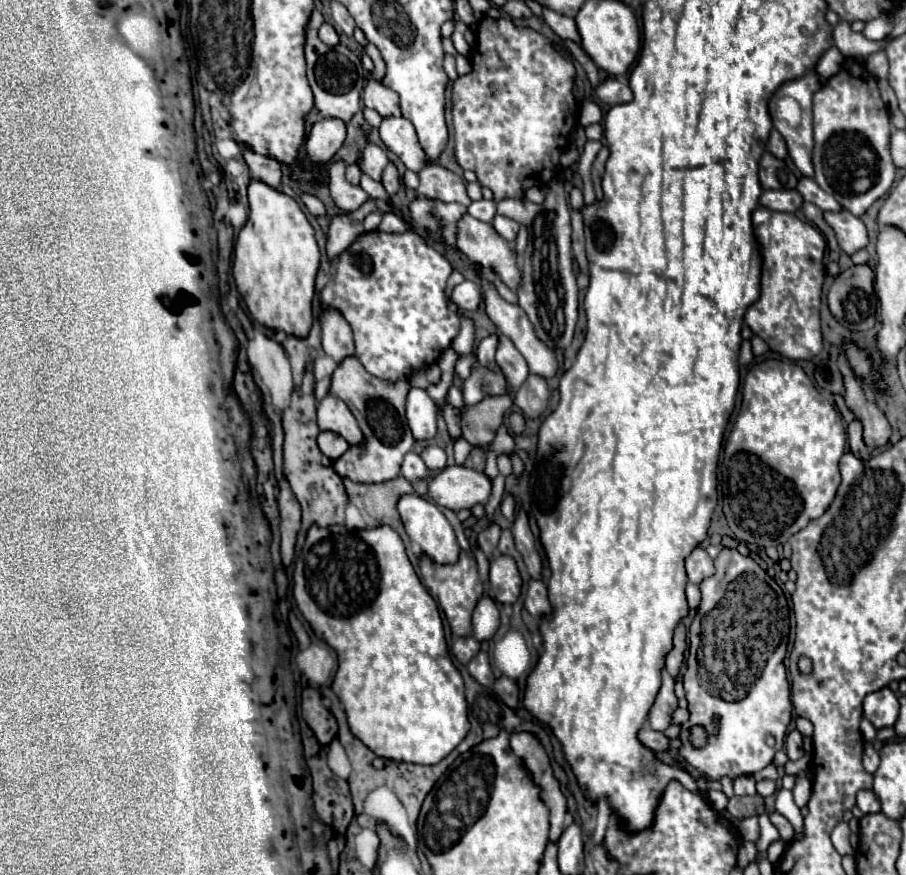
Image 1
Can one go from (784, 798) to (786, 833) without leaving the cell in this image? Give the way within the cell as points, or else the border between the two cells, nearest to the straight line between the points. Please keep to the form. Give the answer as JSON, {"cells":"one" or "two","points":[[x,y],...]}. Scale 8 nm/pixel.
{"cells":"two","points":[[776,812],[780,813],[781,815],[783,815],[783,817],[786,817],[791,822],[791,825],[794,827],[795,830],[794,838]]}

